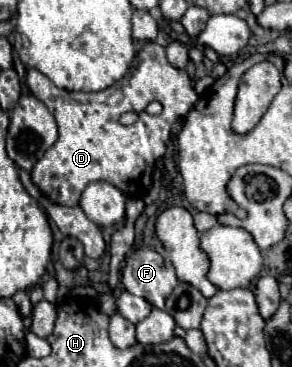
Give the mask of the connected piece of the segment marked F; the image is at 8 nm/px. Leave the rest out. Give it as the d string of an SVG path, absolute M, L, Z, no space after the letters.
M141 247L127 257L121 281L131 295L147 299L157 309L165 307L165 299L179 283L173 265L147 247Z

